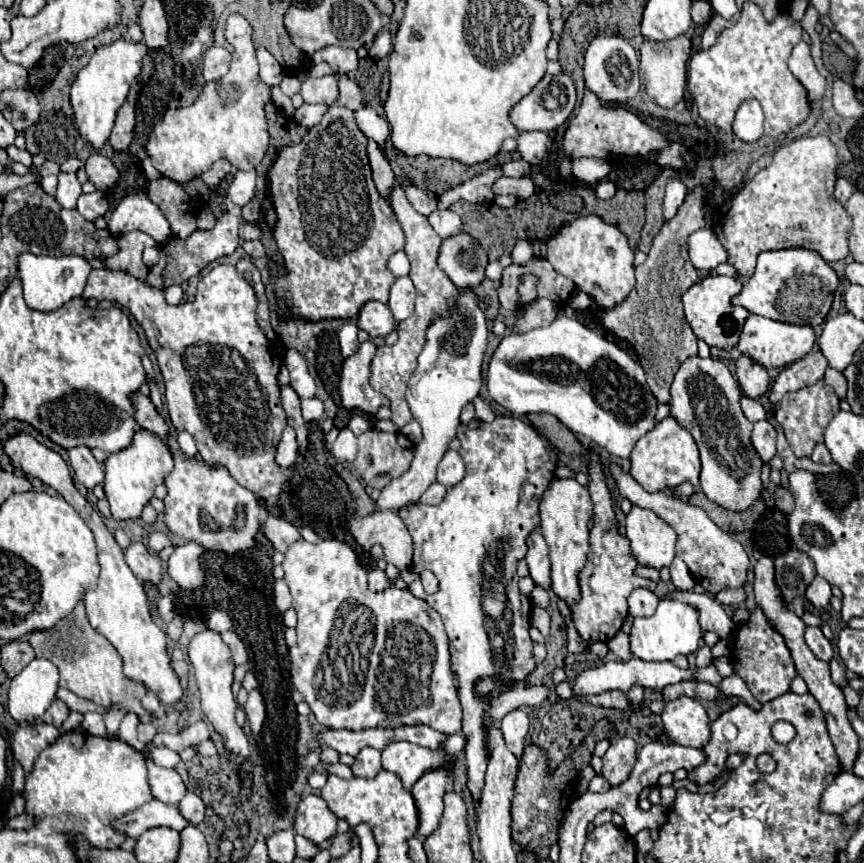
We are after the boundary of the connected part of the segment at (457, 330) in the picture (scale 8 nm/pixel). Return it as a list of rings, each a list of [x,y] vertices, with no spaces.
[[[459,290],[459,308],[451,312],[451,316],[439,318],[429,326],[427,344],[405,394],[413,418],[423,428],[423,440],[415,448],[411,468],[381,490],[381,496],[375,502],[379,510],[397,510],[405,504],[417,502],[425,488],[435,482],[435,468],[441,462],[441,456],[449,450],[451,440],[457,436],[461,410],[465,404],[473,402],[481,390],[481,364],[487,348],[487,334],[483,310],[471,290]]]

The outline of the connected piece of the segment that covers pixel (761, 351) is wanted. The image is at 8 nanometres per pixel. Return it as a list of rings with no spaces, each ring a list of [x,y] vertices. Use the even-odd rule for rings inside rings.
[[[751,314],[745,322],[743,332],[741,332],[737,350],[751,356],[755,362],[763,364],[767,370],[773,370],[773,368],[785,368],[785,366],[793,364],[795,360],[803,358],[805,354],[809,354],[811,348],[815,346],[815,340],[817,340],[817,336],[811,326],[785,324],[785,322],[765,318],[765,316]]]

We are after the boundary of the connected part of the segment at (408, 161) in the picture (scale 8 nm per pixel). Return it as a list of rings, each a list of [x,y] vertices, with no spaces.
[[[387,142],[381,146],[387,160],[391,162],[391,168],[395,172],[397,182],[409,180],[413,186],[421,188],[423,192],[439,198],[445,190],[451,190],[455,186],[461,186],[463,182],[477,176],[483,168],[479,166],[463,166],[455,160],[441,160],[441,158],[407,158],[399,154],[395,148],[387,146]]]

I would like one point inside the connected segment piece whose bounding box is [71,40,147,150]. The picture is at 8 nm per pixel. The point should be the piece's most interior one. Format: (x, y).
(100, 89)

